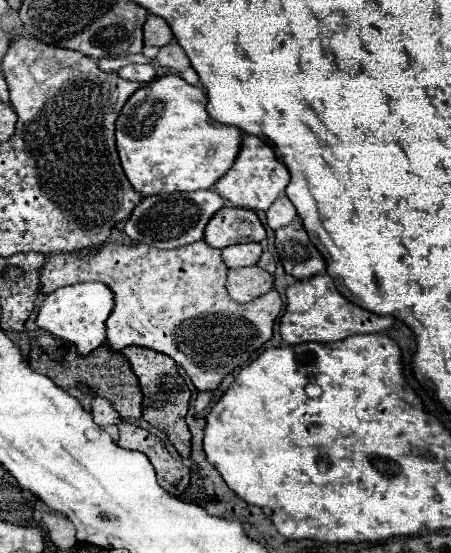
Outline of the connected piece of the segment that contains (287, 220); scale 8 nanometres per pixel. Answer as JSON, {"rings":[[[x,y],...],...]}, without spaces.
{"rings":[[[279,196],[273,206],[267,210],[267,224],[271,230],[283,228],[287,224],[291,224],[297,218],[297,212],[291,204],[291,200],[287,196]]]}

